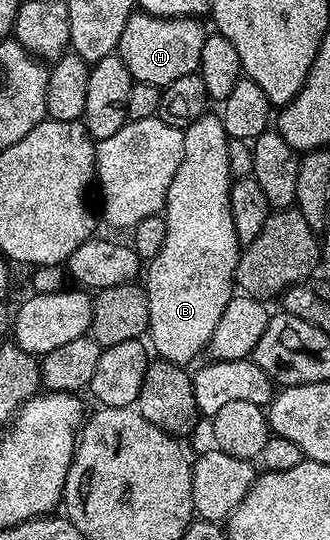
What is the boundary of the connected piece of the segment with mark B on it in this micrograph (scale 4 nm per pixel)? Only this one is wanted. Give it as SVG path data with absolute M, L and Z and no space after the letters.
M208 113L201 116L197 121L193 121L193 125L183 128L183 136L185 137L185 153L181 153L181 165L177 169L177 177L173 177L173 185L169 185L169 193L167 194L167 206L165 208L165 218L167 221L167 228L165 229L165 245L161 245L161 253L157 253L157 257L153 260L150 260L148 269L146 268L145 277L147 273L147 283L145 282L145 290L147 292L147 300L149 301L149 325L147 326L149 332L149 340L151 339L150 346L153 348L155 346L154 354L158 356L160 360L167 360L171 363L180 364L180 365L190 365L189 363L193 362L199 354L204 354L205 348L210 344L213 333L217 329L217 325L221 321L221 313L225 313L225 305L229 305L229 301L233 298L233 292L236 290L237 284L235 282L235 270L239 264L239 256L241 254L241 244L239 238L237 237L237 229L233 229L233 213L231 212L231 206L229 205L229 193L231 192L231 184L233 182L233 176L231 170L229 169L229 145L227 144L227 134L225 133L225 125L223 124L222 118L218 114Z

